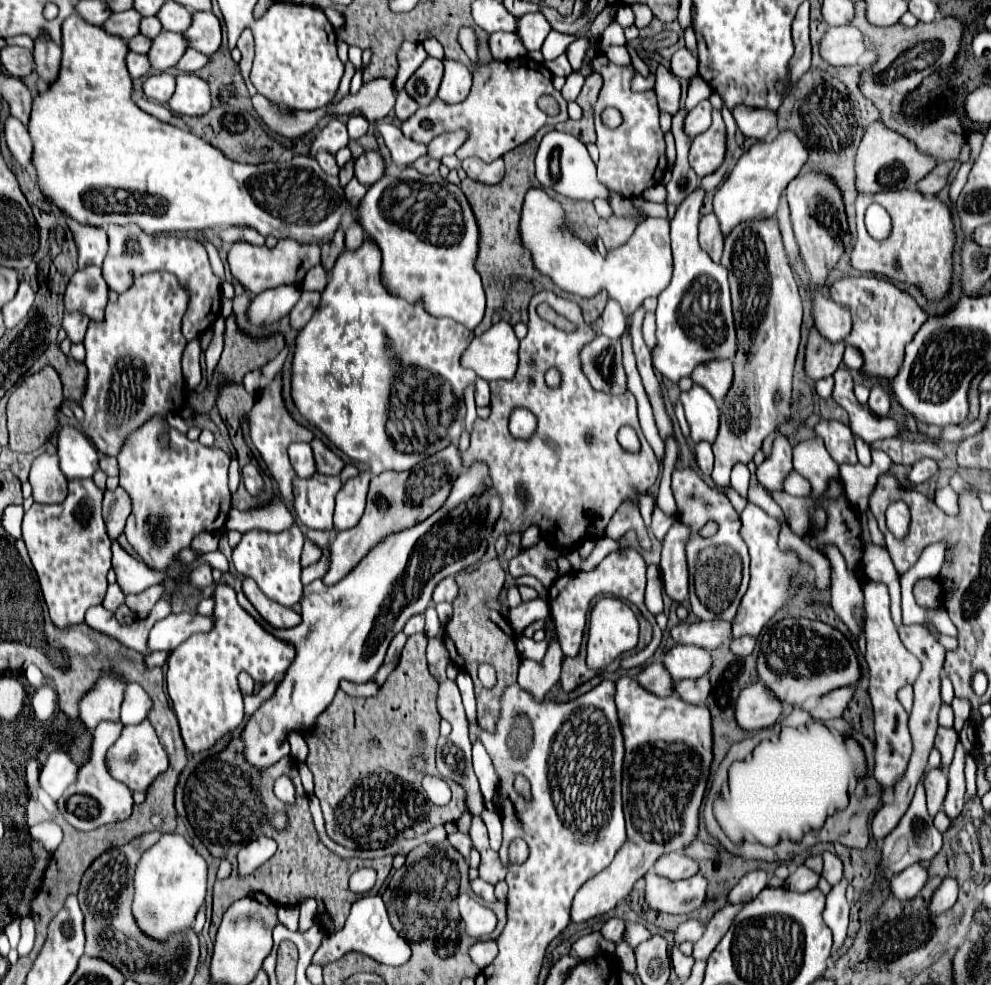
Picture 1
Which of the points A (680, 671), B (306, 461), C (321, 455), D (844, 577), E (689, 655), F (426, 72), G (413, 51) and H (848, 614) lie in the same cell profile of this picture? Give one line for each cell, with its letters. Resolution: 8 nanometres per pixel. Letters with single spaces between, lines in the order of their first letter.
A E
B
C
D H
F
G

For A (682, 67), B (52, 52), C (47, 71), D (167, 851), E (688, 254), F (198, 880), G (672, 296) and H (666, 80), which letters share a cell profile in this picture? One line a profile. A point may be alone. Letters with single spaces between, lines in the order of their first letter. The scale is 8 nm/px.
A
B C
D F
E G
H

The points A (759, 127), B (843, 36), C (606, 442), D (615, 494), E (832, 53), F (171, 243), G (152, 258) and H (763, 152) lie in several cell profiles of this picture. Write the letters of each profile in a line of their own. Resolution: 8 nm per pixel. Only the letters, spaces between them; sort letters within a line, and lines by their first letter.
A
B E
C D
F G
H

